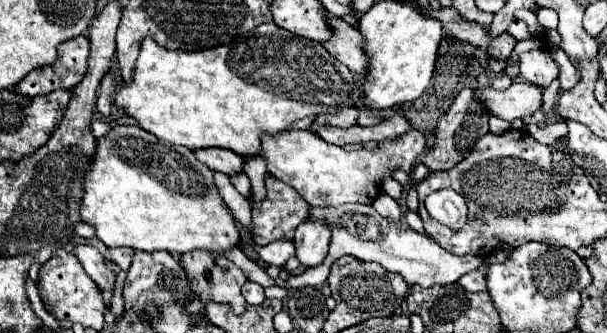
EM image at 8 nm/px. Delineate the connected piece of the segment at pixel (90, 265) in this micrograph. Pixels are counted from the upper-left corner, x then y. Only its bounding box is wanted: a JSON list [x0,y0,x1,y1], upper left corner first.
[74,246,116,290]

